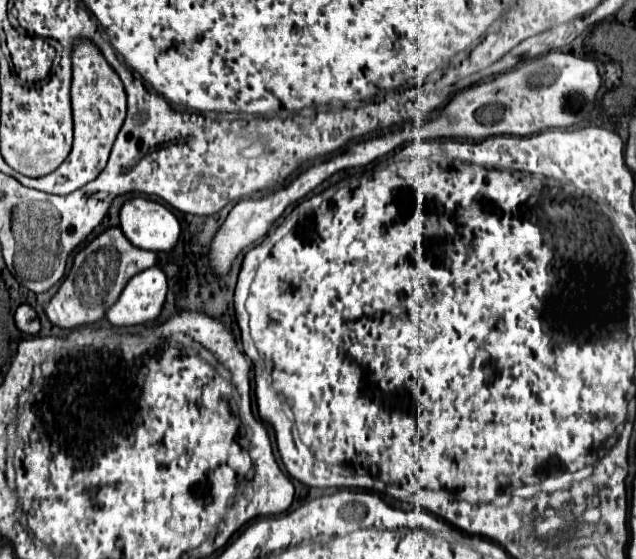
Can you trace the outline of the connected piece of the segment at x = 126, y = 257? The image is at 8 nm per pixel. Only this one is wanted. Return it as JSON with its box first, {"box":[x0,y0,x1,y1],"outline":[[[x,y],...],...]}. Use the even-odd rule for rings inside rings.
{"box":[45,227,155,329],"outline":[[[119,227],[107,229],[75,255],[75,263],[69,275],[61,283],[57,295],[47,305],[45,313],[49,321],[61,329],[75,329],[81,325],[97,323],[105,317],[105,311],[119,299],[127,281],[153,265],[155,253],[133,247]]]}

